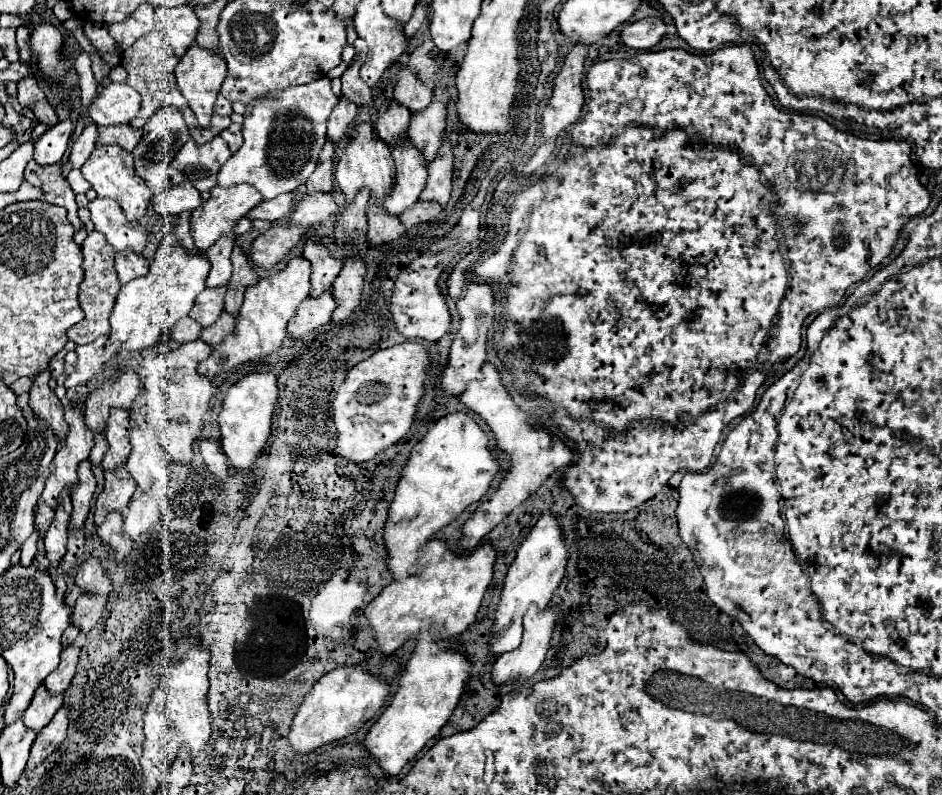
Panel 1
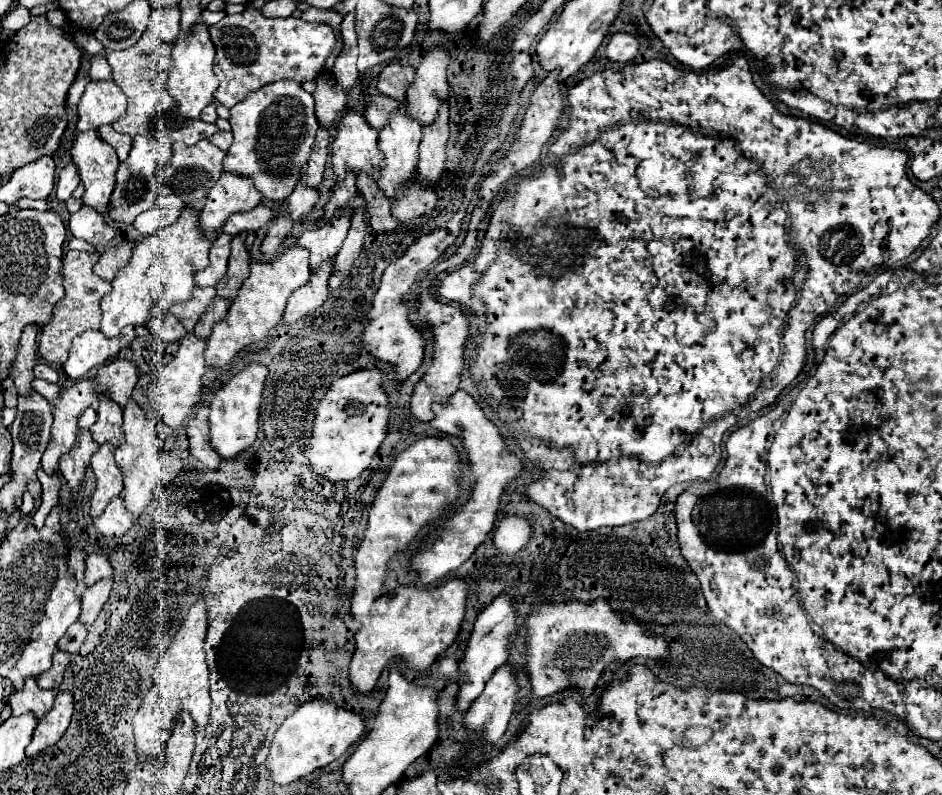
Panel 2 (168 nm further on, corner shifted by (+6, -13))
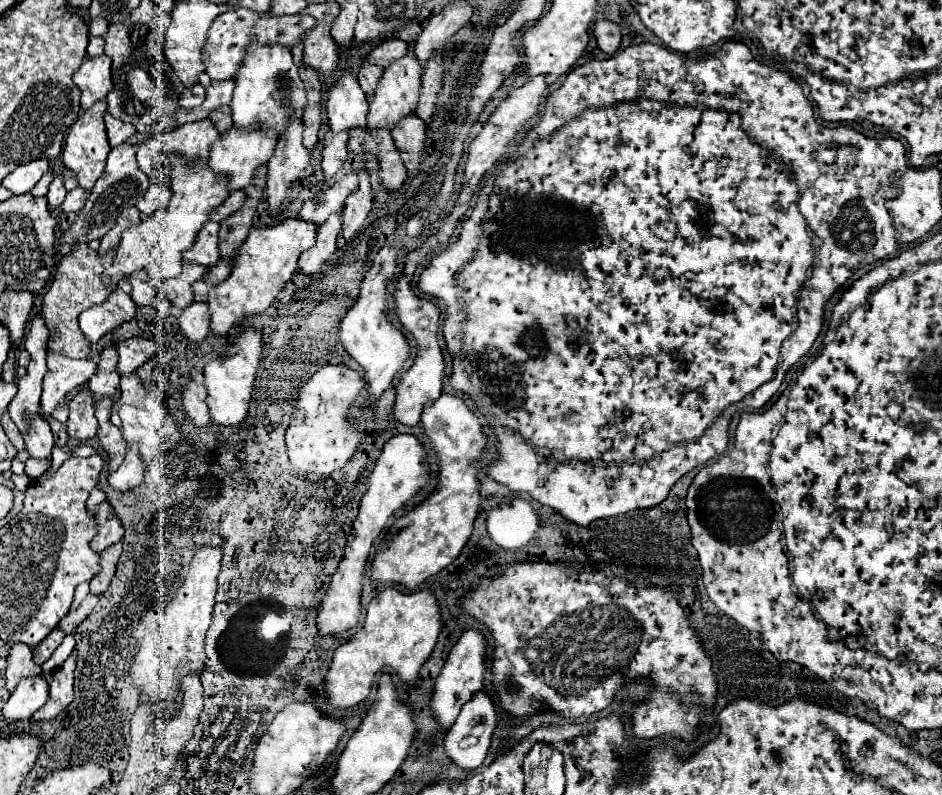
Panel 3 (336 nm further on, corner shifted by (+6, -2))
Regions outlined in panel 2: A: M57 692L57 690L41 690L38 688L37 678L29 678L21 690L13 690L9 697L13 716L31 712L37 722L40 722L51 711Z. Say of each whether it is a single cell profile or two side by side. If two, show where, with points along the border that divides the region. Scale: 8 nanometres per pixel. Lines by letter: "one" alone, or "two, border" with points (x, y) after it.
A: one

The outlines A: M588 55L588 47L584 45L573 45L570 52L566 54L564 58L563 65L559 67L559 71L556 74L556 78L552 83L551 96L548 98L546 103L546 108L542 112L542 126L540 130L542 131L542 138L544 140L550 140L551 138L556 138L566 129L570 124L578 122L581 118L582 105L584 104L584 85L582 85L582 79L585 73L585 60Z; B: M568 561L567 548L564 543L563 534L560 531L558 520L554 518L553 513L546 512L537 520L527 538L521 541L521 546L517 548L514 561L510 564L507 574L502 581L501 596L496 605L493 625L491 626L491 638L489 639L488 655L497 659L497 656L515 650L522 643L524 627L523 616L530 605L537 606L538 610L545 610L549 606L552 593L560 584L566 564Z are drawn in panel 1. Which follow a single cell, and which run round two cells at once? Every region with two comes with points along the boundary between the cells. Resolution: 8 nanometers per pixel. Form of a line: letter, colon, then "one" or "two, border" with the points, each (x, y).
A: one
B: one

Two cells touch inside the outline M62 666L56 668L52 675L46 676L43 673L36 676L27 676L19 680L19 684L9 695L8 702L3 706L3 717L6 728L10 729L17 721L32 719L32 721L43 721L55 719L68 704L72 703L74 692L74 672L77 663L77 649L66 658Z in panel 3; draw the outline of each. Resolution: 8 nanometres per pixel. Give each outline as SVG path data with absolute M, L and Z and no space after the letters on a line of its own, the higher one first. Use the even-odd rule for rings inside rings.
M74 649L72 654L70 654L63 663L62 666L52 672L52 675L48 676L48 700L34 712L33 716L31 716L32 721L55 719L55 716L58 716L68 704L72 703L77 649Z
M27 676L11 692L8 702L3 706L6 728L10 729L17 721L30 719L34 712L44 705L49 695L48 676Z

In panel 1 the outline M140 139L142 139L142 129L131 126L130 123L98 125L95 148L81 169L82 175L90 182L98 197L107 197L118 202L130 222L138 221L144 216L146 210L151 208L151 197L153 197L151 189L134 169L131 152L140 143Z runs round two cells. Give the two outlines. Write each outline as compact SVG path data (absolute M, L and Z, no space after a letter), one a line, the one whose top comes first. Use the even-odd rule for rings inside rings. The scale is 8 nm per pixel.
M130 123L103 126L98 125L97 144L119 144L126 152L132 152L142 139L142 129L131 126Z
M95 144L90 158L82 166L82 175L90 182L98 197L107 197L120 205L126 219L138 221L151 208L153 193L134 169L134 158L131 152L126 152L119 144Z

